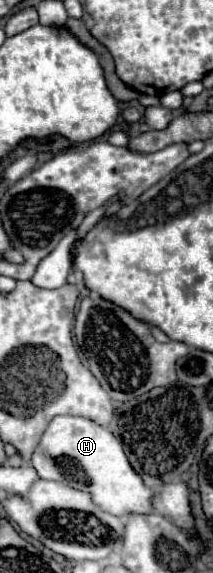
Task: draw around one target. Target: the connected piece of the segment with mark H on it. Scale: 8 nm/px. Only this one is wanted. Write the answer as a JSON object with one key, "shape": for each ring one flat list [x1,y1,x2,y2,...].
{"shape":[[70,415,54,417,30,463,42,479,60,481,72,489,90,493,94,505,110,515,124,517,126,513,154,513,154,509,150,509,150,493,154,491,146,487,142,477,132,469,122,443,112,435,112,431,90,419]]}

